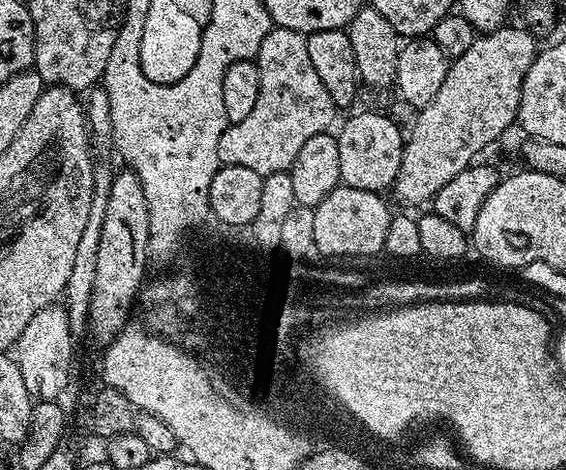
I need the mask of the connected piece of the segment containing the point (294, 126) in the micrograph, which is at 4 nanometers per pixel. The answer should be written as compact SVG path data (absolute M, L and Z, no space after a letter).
M281 26L273 28L266 40L258 48L254 59L256 67L262 76L262 89L258 91L258 100L254 103L254 109L246 120L234 122L222 132L222 140L218 140L218 160L225 166L241 166L251 168L259 174L273 174L274 172L289 171L294 164L294 156L302 149L302 144L310 140L310 136L325 133L328 126L335 120L338 107L330 98L330 92L326 90L326 84L318 72L314 72L314 64L310 64L310 52L306 52L307 37L293 30L287 30Z

